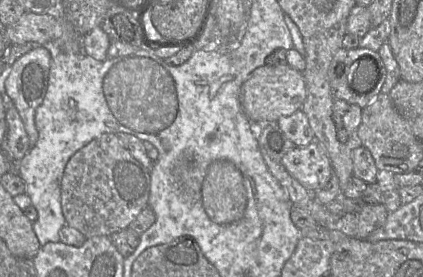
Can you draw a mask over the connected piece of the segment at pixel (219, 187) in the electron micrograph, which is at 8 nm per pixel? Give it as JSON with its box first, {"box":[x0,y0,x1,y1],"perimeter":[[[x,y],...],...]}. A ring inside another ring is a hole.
{"box":[201,160,247,225],"perimeter":[[[228,160],[210,164],[201,187],[202,205],[211,221],[226,225],[240,220],[247,193],[240,170]]]}

